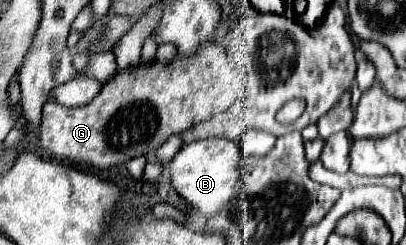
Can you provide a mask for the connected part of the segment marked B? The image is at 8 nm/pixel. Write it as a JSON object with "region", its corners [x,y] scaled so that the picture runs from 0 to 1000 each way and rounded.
{"region":[[[498,567],[453,592],[414,673],[424,763],[433,788],[502,886],[527,886],[591,788],[596,771],[596,673],[591,592],[562,567]]]}

